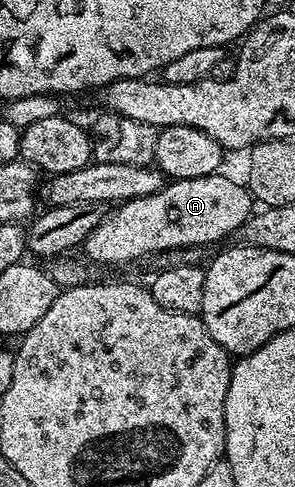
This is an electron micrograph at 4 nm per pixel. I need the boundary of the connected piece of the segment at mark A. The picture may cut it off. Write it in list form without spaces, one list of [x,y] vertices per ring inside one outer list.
[[[223,175],[171,180],[164,183],[159,192],[123,201],[112,211],[115,212],[112,216],[104,215],[93,234],[83,241],[81,248],[87,251],[86,259],[92,265],[131,264],[142,256],[154,257],[174,248],[208,246],[234,232],[236,235],[253,214],[253,197],[246,183],[239,181],[238,184]]]

